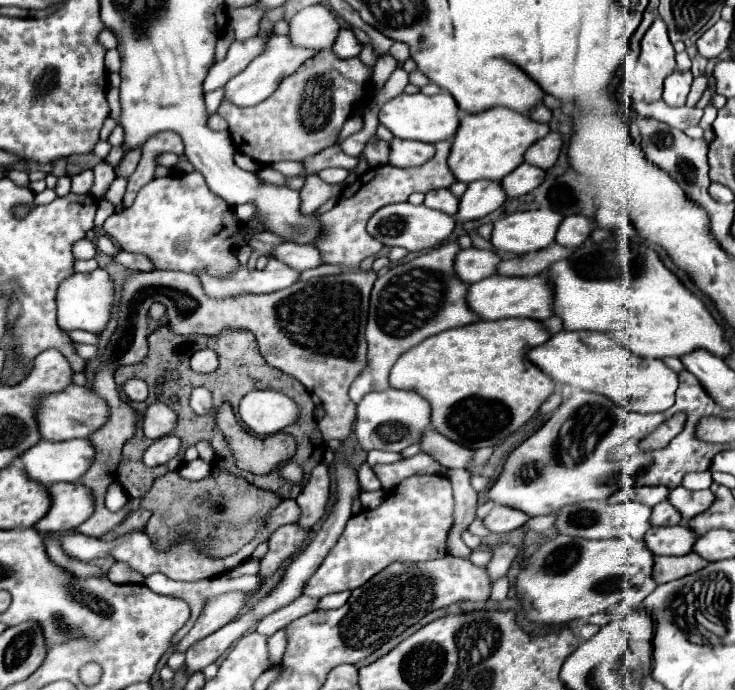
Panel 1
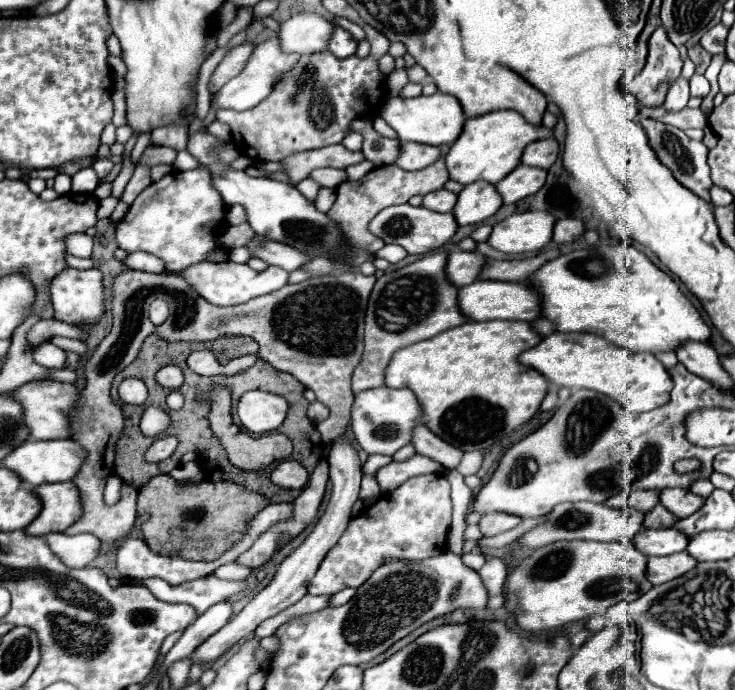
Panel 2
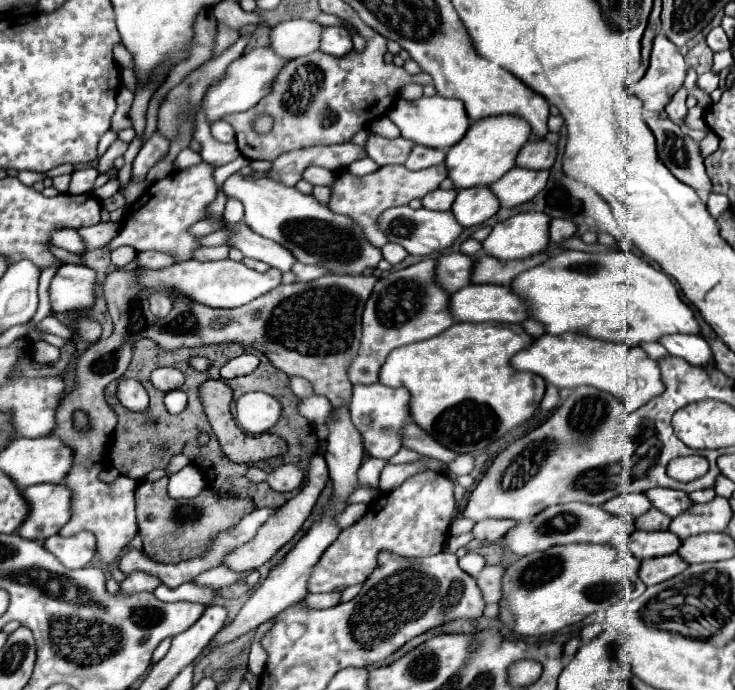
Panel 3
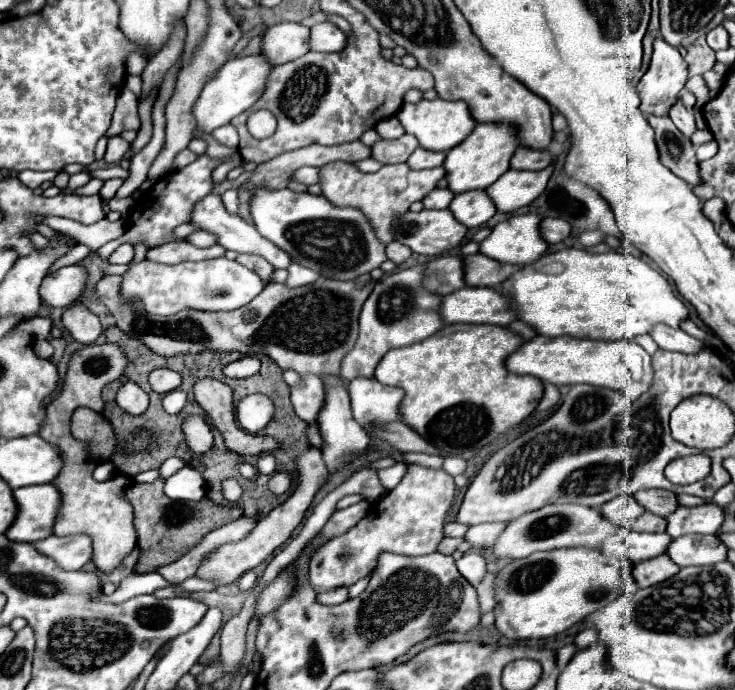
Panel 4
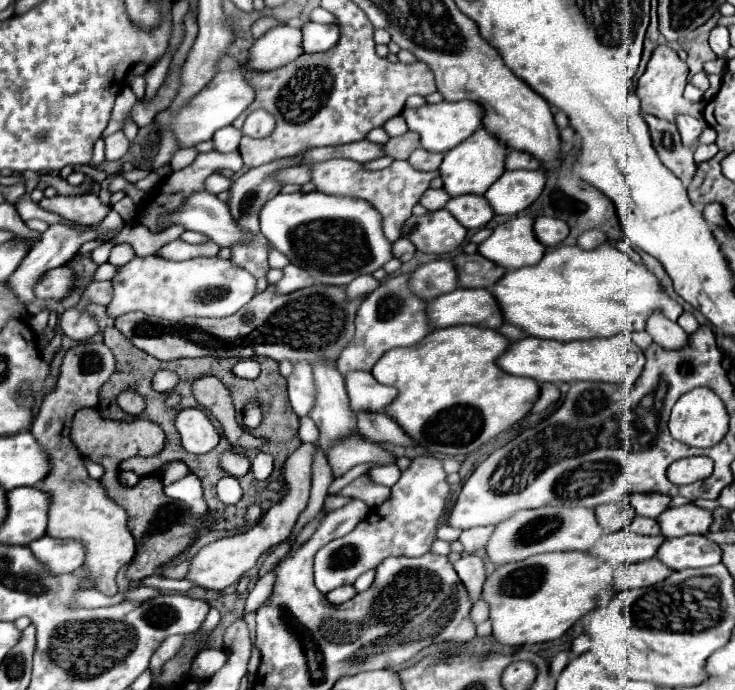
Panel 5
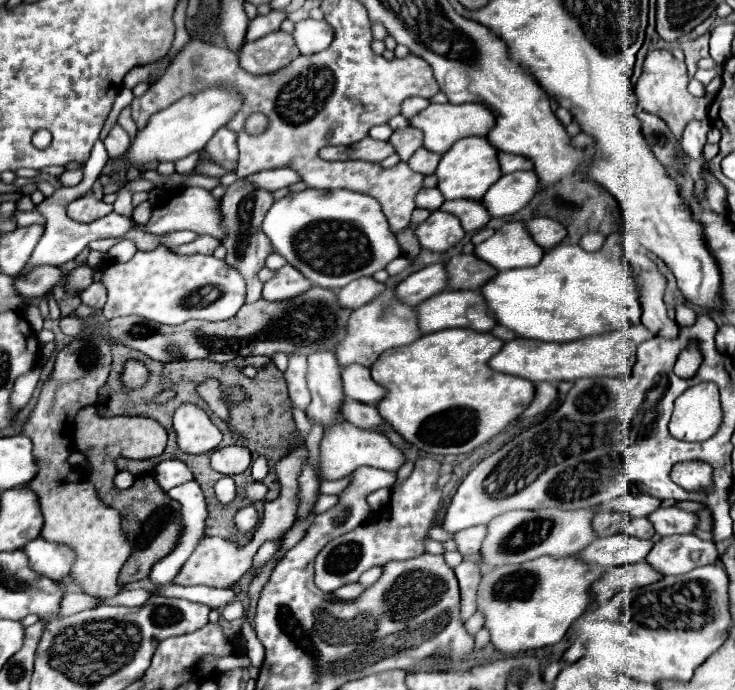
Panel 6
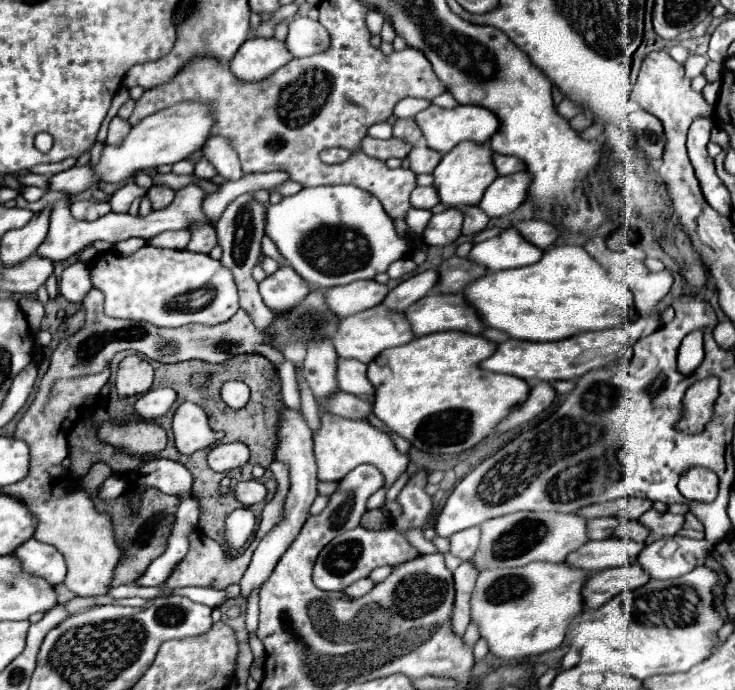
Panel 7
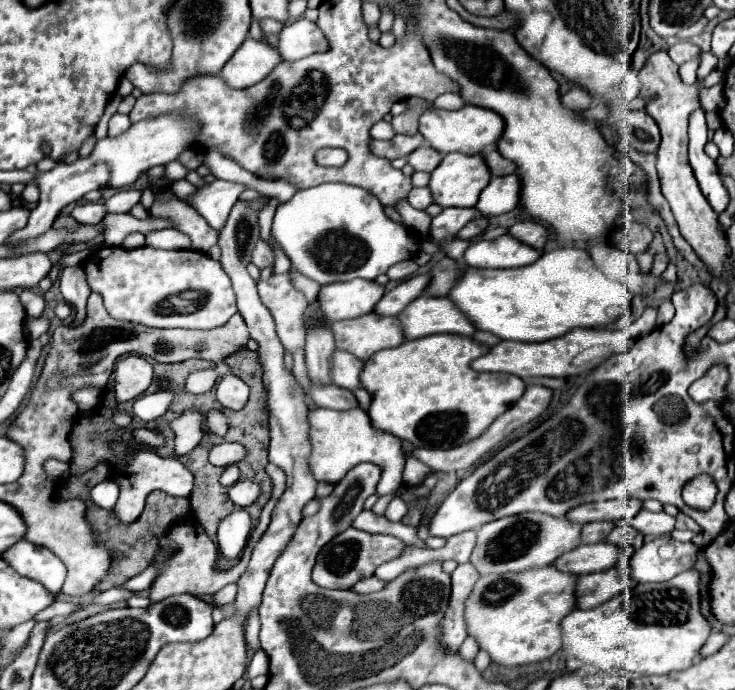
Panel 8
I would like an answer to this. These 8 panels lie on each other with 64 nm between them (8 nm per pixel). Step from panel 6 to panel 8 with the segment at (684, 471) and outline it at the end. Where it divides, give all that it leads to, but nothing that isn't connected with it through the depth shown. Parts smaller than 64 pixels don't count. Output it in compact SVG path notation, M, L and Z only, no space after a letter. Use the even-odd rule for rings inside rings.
M707 474L696 476L694 480L690 480L684 490L682 490L682 498L688 506L703 510L705 503L713 503L717 494L717 488L714 480Z

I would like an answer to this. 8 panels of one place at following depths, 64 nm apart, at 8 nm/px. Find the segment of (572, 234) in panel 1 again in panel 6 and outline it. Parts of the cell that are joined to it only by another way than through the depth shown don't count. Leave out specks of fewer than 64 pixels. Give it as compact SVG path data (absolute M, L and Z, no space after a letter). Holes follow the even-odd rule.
M532 218L526 222L526 230L530 232L532 240L546 250L556 246L566 236L564 226L550 218Z

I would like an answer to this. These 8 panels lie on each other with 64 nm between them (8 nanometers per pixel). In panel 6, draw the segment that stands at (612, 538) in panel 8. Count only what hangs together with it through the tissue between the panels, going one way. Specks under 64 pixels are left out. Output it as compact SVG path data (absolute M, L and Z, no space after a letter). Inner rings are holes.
M630 518L624 524L622 532L630 534L630 536L636 536L636 538L642 538L642 540L648 540L648 538L654 536L654 528L646 518Z

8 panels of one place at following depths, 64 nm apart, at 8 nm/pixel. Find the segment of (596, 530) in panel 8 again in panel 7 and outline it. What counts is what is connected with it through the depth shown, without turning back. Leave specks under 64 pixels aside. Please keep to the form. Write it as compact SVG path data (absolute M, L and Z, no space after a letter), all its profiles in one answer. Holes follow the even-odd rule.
M594 518L594 520L588 520L588 538L590 540L610 538L618 524L620 524L618 518Z

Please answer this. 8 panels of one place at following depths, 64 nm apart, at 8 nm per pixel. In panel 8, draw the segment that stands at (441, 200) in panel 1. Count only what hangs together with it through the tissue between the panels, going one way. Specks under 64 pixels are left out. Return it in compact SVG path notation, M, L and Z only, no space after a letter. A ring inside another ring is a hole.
M412 188L410 194L408 194L408 202L418 208L418 210L424 210L426 206L432 204L432 196L430 196L430 190L428 188Z

